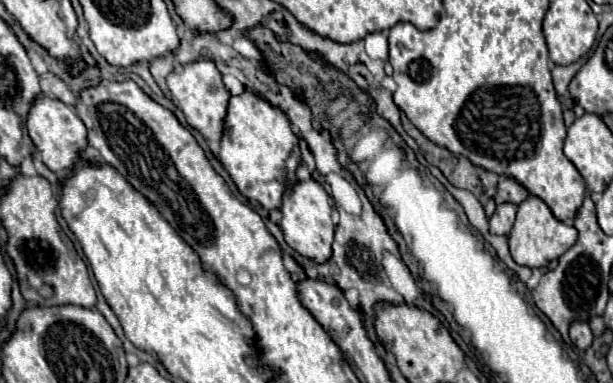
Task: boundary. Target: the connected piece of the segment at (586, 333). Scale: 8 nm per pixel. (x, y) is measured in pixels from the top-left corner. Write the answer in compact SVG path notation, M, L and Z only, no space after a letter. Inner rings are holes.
M574 322L570 326L570 338L574 342L574 346L580 350L580 352L586 352L590 346L592 346L592 330L588 324L582 324L582 322Z

